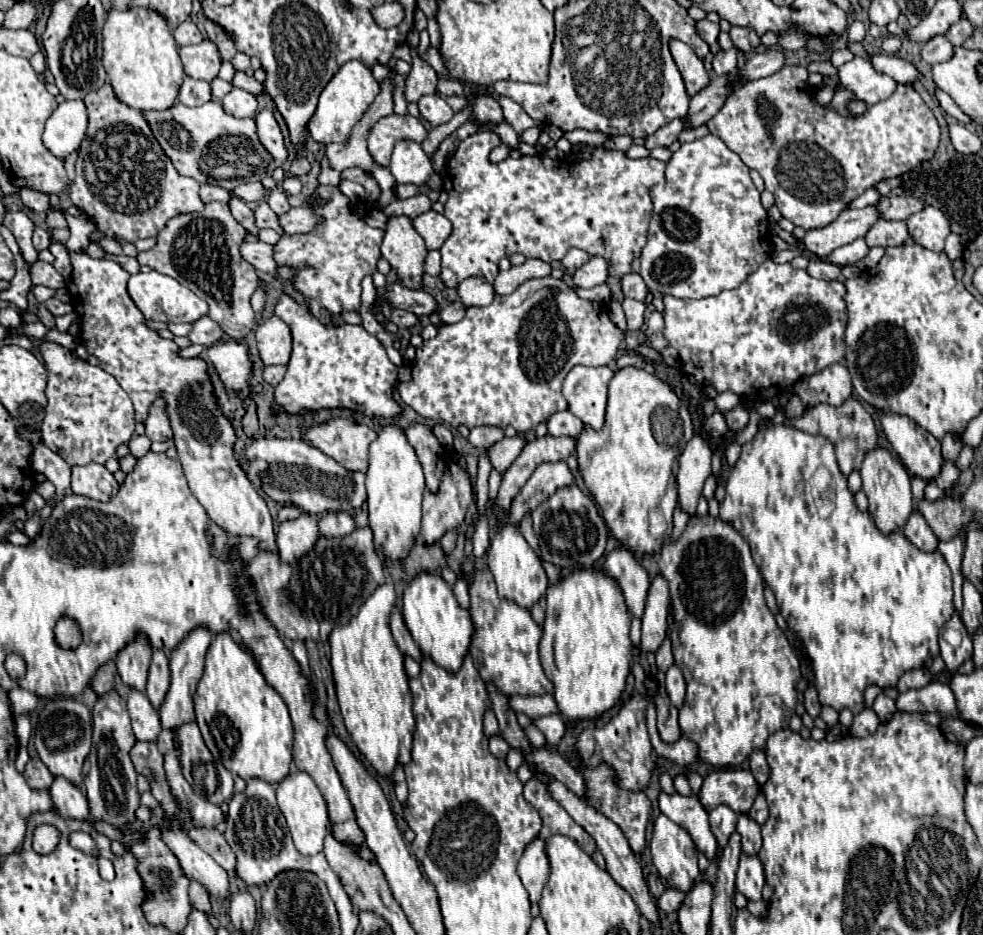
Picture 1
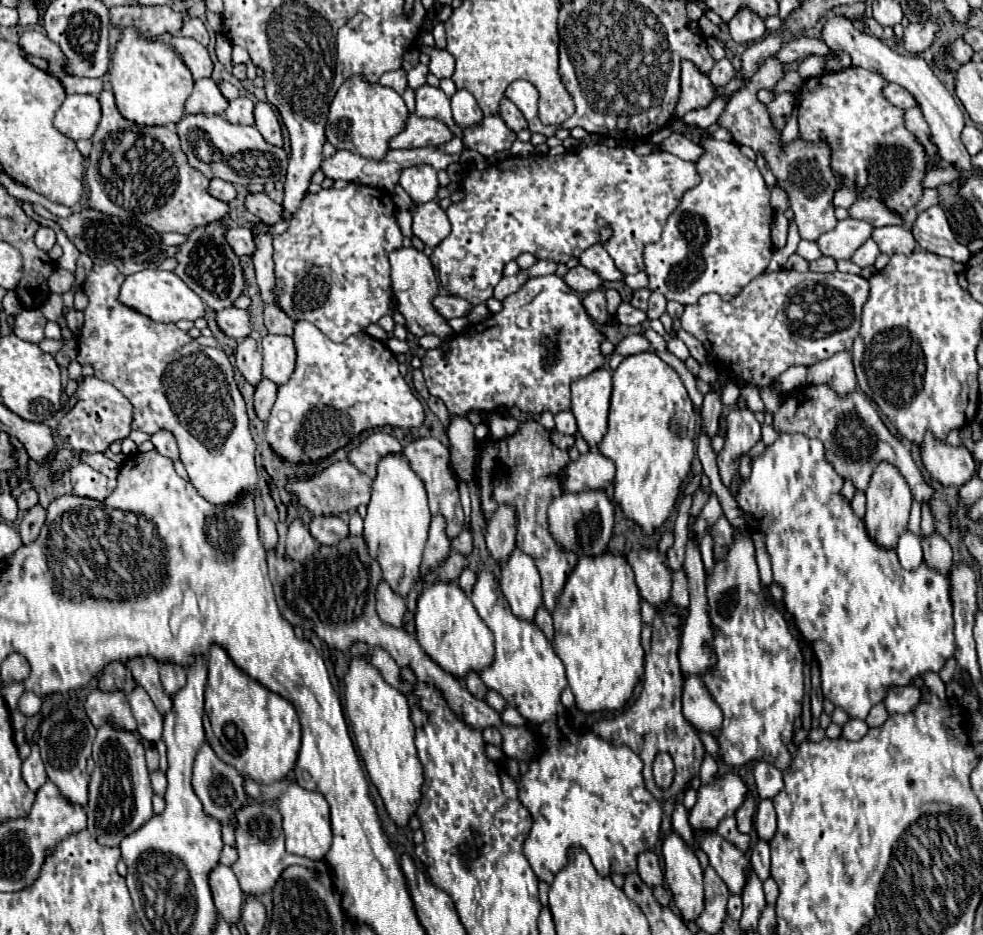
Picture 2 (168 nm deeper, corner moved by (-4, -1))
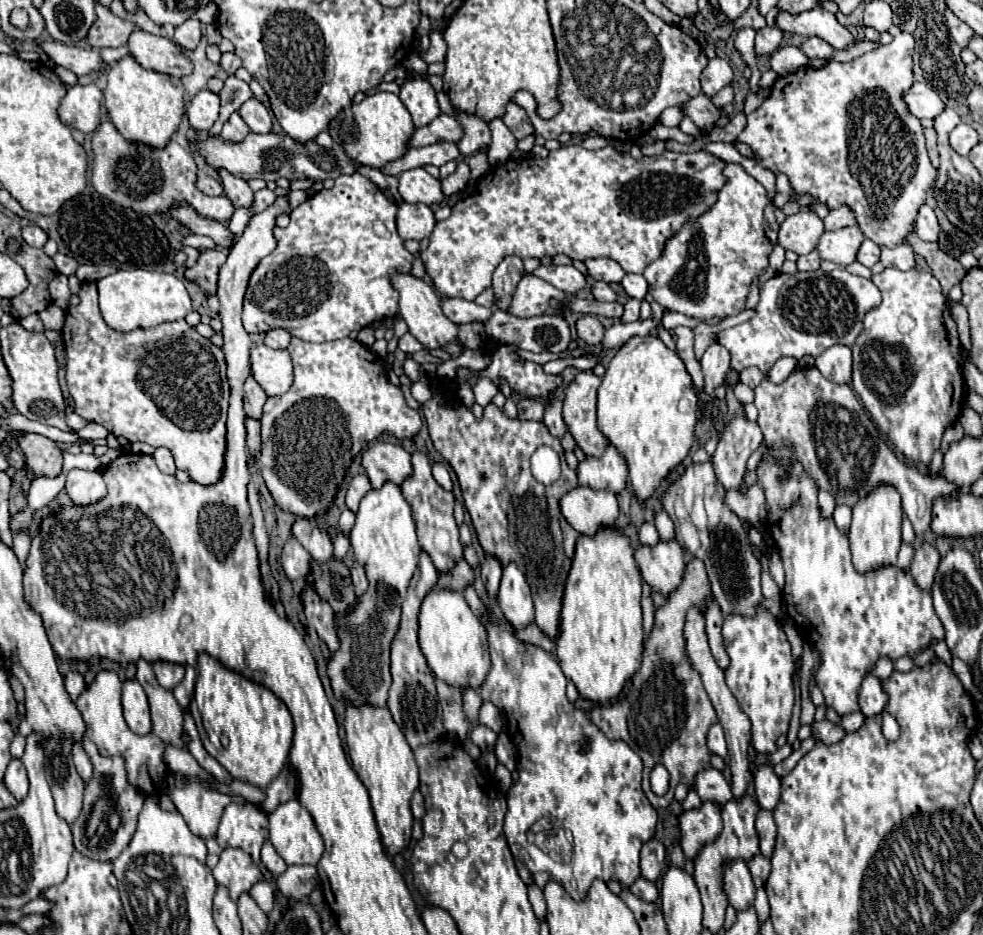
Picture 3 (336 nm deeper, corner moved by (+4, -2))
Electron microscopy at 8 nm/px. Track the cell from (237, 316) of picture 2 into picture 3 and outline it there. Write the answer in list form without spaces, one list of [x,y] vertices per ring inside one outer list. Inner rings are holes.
[[[353,172],[353,174],[341,174],[337,176],[335,180],[335,186],[331,190],[321,190],[317,194],[313,194],[311,198],[307,198],[303,204],[299,204],[293,212],[291,212],[291,222],[287,228],[279,228],[275,226],[273,232],[279,240],[277,248],[261,258],[261,262],[257,264],[257,268],[253,270],[251,278],[249,278],[249,286],[247,286],[247,292],[245,292],[245,306],[243,306],[243,324],[245,324],[245,330],[249,334],[265,334],[269,330],[275,330],[275,328],[283,328],[287,330],[293,338],[301,338],[301,340],[307,340],[307,342],[329,342],[329,340],[341,340],[341,338],[347,338],[351,336],[353,332],[359,332],[361,328],[365,326],[371,326],[373,322],[381,322],[385,318],[393,318],[397,314],[397,300],[399,300],[399,294],[397,290],[393,288],[391,284],[391,276],[393,274],[409,274],[411,272],[411,266],[413,266],[413,256],[411,252],[405,248],[403,240],[399,238],[397,234],[397,226],[395,226],[395,214],[397,214],[397,206],[387,200],[387,196],[379,190],[377,184],[373,184],[369,178],[361,176],[359,172]],[[375,222],[381,222],[385,228],[373,228]]]

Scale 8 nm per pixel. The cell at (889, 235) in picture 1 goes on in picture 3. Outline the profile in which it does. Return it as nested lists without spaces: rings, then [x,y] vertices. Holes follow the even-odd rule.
[[[901,244],[897,248],[885,248],[883,246],[883,250],[881,250],[881,262],[883,262],[885,268],[895,266],[899,270],[911,270],[911,268],[917,266],[915,264],[915,252],[907,244]]]

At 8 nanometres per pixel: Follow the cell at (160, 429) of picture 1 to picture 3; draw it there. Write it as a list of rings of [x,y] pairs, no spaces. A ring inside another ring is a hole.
[[[157,448],[155,454],[153,454],[153,458],[155,458],[155,462],[157,462],[157,466],[159,466],[159,470],[163,474],[175,474],[177,468],[175,468],[173,456],[171,456],[171,452],[167,448]]]

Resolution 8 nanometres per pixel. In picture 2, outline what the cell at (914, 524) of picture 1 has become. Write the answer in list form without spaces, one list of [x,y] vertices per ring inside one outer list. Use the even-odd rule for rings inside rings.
[[[931,533],[931,535],[923,537],[921,545],[923,545],[923,561],[929,567],[933,567],[941,573],[949,573],[953,569],[951,545],[939,533]]]

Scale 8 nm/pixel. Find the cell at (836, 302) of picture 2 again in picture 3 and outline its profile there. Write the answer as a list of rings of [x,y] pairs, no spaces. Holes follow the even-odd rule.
[[[845,268],[831,272],[813,270],[797,274],[779,273],[763,284],[759,306],[749,322],[717,334],[717,342],[731,352],[731,368],[741,372],[755,366],[763,374],[783,356],[801,360],[803,356],[819,356],[835,344],[853,346],[863,330],[863,318],[881,304],[879,288],[861,276],[849,274]]]

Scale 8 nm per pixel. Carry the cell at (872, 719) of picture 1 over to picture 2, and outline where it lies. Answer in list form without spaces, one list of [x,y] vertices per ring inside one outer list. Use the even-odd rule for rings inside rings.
[[[849,719],[845,725],[843,725],[843,737],[849,739],[849,741],[857,741],[861,739],[863,735],[867,735],[869,731],[869,725],[861,719]]]

